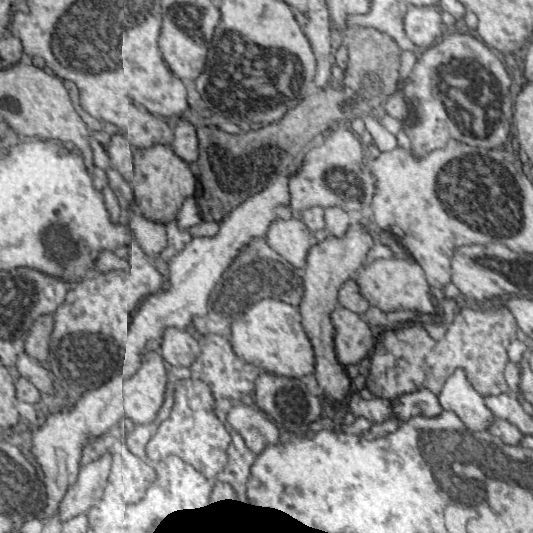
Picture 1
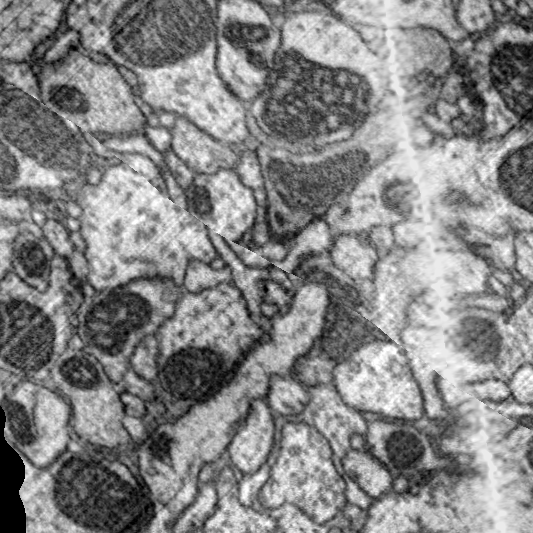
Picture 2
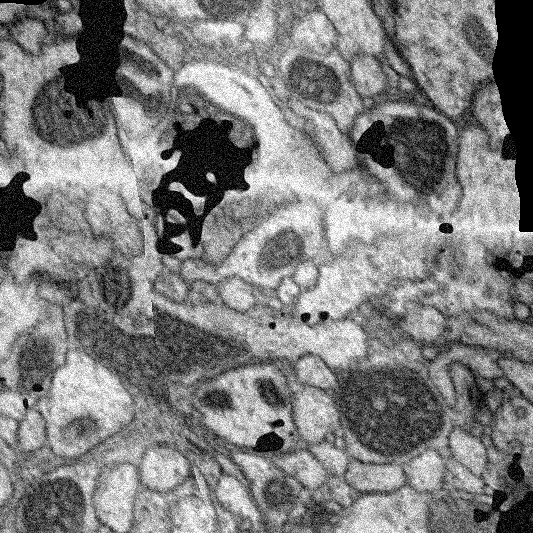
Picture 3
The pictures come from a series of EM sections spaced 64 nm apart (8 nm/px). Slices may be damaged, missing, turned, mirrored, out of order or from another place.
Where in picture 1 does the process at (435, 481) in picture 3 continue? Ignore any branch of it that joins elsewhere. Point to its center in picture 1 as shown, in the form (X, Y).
(457, 395)

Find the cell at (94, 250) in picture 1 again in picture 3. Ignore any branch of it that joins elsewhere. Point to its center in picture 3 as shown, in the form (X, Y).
(4, 312)

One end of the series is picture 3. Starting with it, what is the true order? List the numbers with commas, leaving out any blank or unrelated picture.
3, 2, 1

